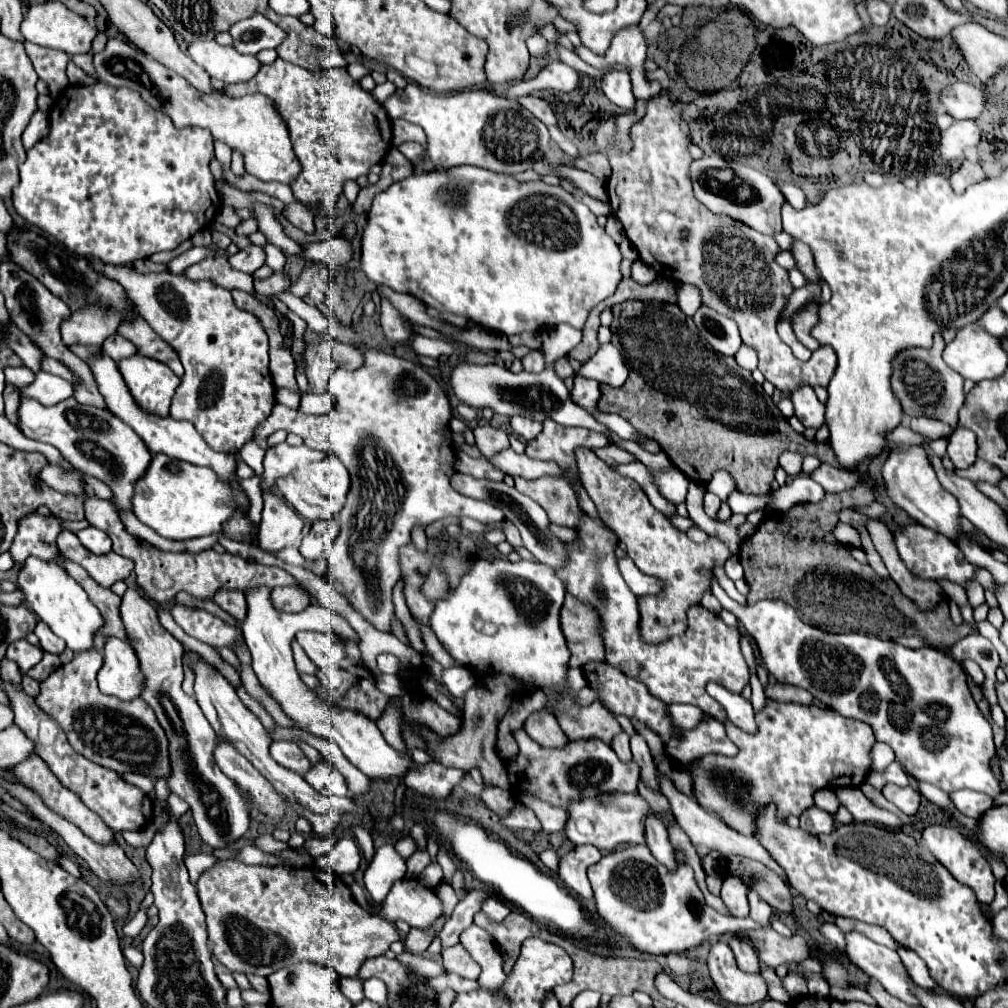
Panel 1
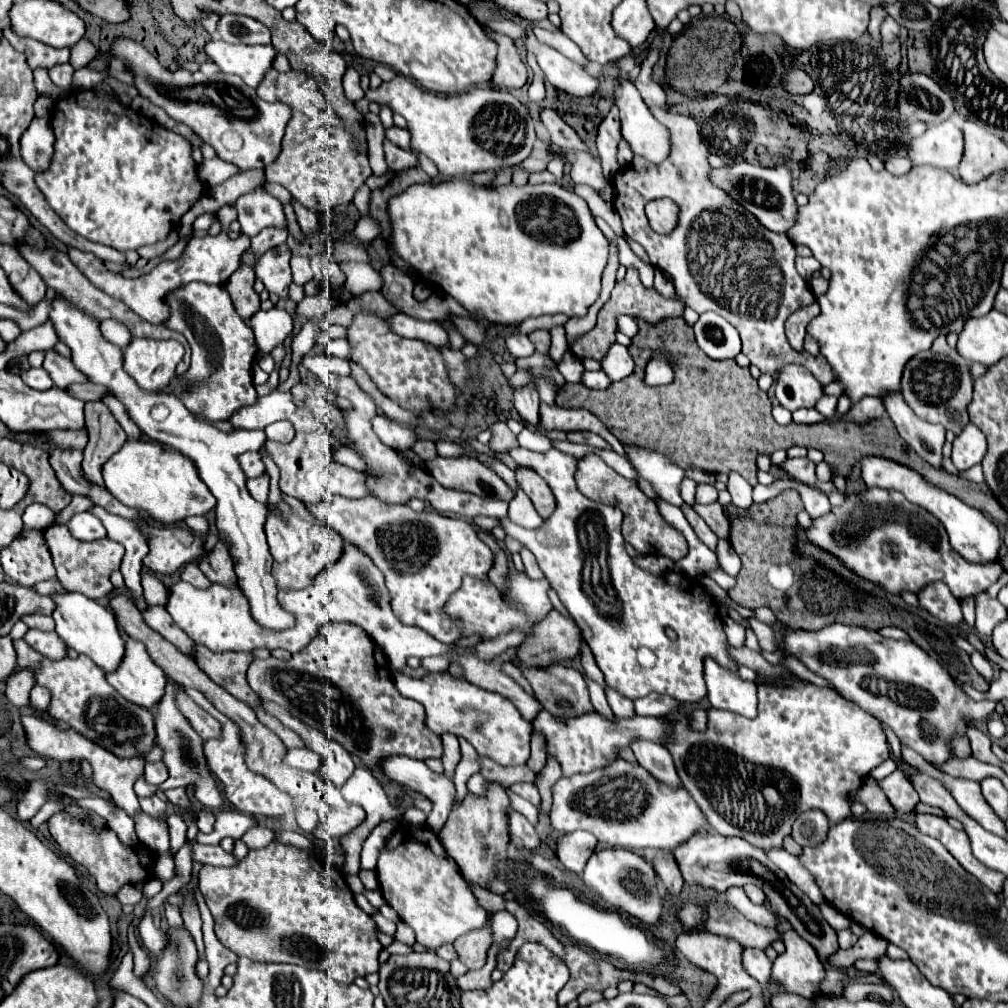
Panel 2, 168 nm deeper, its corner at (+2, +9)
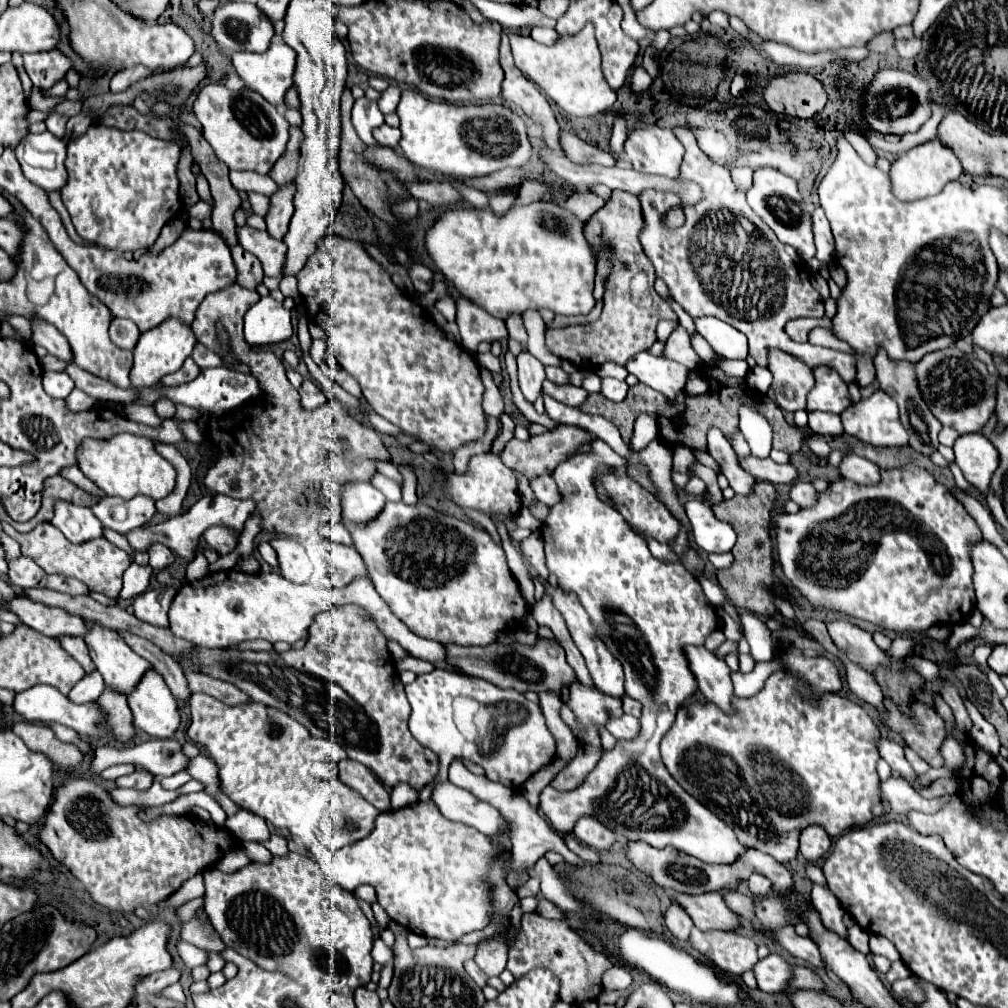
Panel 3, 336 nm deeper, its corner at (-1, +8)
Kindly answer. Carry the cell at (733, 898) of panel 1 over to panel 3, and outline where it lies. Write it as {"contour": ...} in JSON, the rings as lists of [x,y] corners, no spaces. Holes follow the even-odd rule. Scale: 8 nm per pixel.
{"contour":[[[784,926],[782,930],[778,930],[776,940],[796,958],[806,960],[810,966],[814,968],[826,968],[824,960],[820,956],[820,950],[816,946],[816,942],[812,938],[802,938],[794,932],[794,926]]]}

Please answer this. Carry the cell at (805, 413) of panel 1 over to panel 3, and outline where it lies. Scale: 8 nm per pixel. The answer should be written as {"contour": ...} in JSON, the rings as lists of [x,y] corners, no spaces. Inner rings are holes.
{"contour":[[[770,350],[768,370],[774,376],[772,390],[776,404],[788,412],[804,410],[806,394],[814,388],[812,368],[808,368],[800,358],[792,354],[786,354],[782,350]]]}

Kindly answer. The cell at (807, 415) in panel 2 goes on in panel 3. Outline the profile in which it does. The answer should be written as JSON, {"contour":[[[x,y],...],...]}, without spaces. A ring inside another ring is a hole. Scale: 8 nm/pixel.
{"contour":[[[810,412],[808,418],[810,418],[808,420],[810,430],[814,430],[814,434],[818,434],[818,436],[842,436],[844,434],[844,426],[842,426],[838,414]]]}

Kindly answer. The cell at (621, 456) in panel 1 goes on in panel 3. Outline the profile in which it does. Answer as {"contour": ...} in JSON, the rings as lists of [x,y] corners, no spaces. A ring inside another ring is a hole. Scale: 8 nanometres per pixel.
{"contour":[[[558,426],[556,430],[550,430],[550,432],[544,432],[540,436],[530,436],[526,442],[522,440],[510,440],[508,446],[504,448],[502,452],[502,462],[522,474],[524,478],[528,480],[534,480],[534,478],[540,478],[540,476],[546,476],[546,474],[552,474],[554,468],[566,458],[566,454],[570,454],[570,450],[574,450],[574,446],[578,442],[590,442],[594,440],[594,436],[582,428],[576,428],[576,426]]]}

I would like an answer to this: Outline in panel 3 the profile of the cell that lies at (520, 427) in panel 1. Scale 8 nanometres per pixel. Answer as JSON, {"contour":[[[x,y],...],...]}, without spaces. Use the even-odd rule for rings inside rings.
{"contour":[[[522,350],[518,354],[518,380],[526,400],[534,402],[542,392],[542,382],[546,380],[546,374],[544,364],[538,358],[534,358],[528,350]]]}

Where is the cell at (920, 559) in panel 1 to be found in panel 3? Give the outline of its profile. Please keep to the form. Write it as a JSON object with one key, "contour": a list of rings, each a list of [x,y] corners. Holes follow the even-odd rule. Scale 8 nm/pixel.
{"contour":[[[908,464],[902,468],[890,468],[880,470],[882,478],[874,486],[860,486],[850,480],[836,480],[832,482],[824,492],[818,492],[816,504],[808,508],[800,508],[796,514],[778,514],[774,518],[774,532],[776,532],[776,550],[778,550],[778,562],[784,570],[784,576],[790,580],[790,584],[812,604],[812,608],[824,608],[834,612],[844,612],[854,618],[868,620],[876,626],[880,626],[882,632],[894,632],[894,634],[920,634],[936,624],[964,624],[968,622],[972,610],[974,610],[974,586],[972,586],[972,558],[970,558],[970,546],[978,540],[982,540],[982,532],[974,518],[964,510],[964,506],[948,492],[948,488],[930,476],[924,468],[916,464]]]}

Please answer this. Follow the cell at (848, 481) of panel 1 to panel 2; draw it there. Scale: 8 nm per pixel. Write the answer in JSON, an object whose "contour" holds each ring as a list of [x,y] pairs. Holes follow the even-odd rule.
{"contour":[[[801,457],[801,459],[787,459],[783,465],[781,465],[793,479],[799,479],[807,485],[813,485],[813,473],[815,473],[815,463],[807,457]]]}

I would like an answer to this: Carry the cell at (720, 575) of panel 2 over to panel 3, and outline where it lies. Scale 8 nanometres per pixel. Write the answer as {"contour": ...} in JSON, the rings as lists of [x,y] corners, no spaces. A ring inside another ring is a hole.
{"contour":[[[690,500],[686,504],[686,516],[692,524],[692,536],[700,550],[708,554],[732,550],[736,542],[736,534],[728,522],[722,522],[714,516],[710,506]]]}

